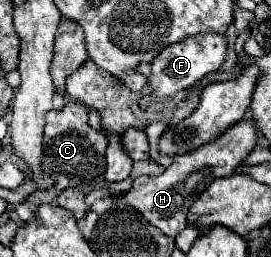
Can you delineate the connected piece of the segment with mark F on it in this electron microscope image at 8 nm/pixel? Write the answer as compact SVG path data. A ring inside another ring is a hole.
M201 32L193 38L185 38L177 44L167 46L155 60L153 60L153 74L151 74L151 96L155 100L163 100L173 96L179 90L191 88L195 82L199 82L205 74L219 70L219 66L225 62L227 56L227 34L219 32Z

